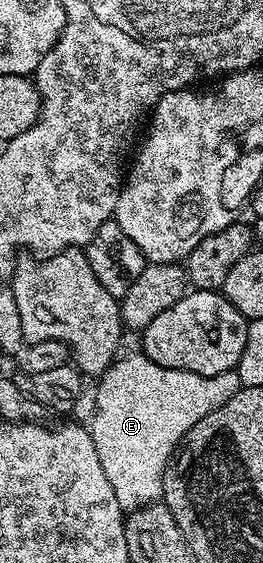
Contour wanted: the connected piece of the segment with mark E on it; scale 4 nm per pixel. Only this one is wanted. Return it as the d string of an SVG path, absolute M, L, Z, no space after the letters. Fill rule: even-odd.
M144 354L114 359L96 384L91 423L95 451L123 510L142 508L162 499L165 470L175 449L204 416L223 406L242 388L236 371L214 376L191 374L182 368L159 366Z

